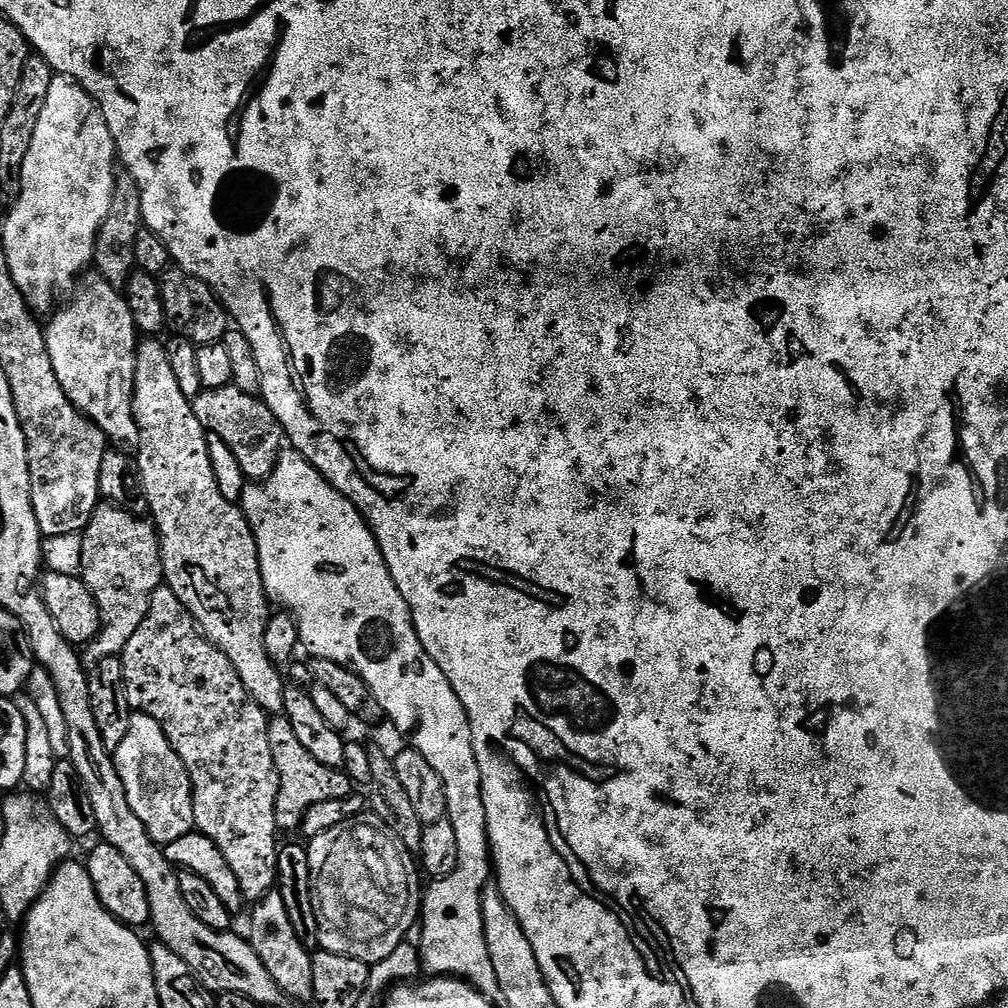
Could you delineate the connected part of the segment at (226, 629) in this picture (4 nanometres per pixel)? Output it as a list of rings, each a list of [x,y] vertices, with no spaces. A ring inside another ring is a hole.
[[[144,338],[137,343],[132,409],[134,410],[134,418],[136,419],[138,445],[140,444],[138,480],[142,485],[143,499],[148,502],[148,512],[156,525],[157,532],[160,534],[160,553],[162,554],[162,560],[164,562],[164,579],[167,587],[172,588],[174,594],[178,594],[180,601],[187,606],[189,614],[195,618],[200,631],[208,637],[208,640],[213,646],[218,650],[222,650],[222,654],[226,654],[226,658],[230,658],[234,670],[238,670],[238,678],[242,678],[242,686],[246,686],[246,690],[252,695],[252,701],[255,702],[265,714],[283,713],[286,680],[283,675],[280,677],[281,669],[273,664],[272,659],[266,654],[266,642],[264,639],[266,638],[266,622],[270,615],[270,601],[264,592],[264,579],[262,578],[262,570],[260,569],[256,539],[252,533],[251,526],[248,524],[248,520],[244,516],[243,507],[241,507],[239,503],[222,498],[222,490],[218,490],[218,482],[214,478],[214,466],[210,462],[210,450],[208,449],[209,433],[205,432],[202,422],[198,422],[198,418],[192,409],[192,401],[186,398],[186,394],[182,394],[182,389],[178,386],[178,374],[174,374],[174,366],[170,364],[170,351],[166,347],[166,344],[164,348],[164,344],[160,341],[160,338]]]

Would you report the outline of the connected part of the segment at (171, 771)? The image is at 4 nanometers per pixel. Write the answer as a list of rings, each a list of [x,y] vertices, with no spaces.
[[[133,711],[130,730],[126,730],[122,746],[114,750],[114,759],[130,808],[142,818],[142,826],[146,826],[152,841],[163,846],[193,831],[196,798],[192,795],[190,774],[154,718]]]

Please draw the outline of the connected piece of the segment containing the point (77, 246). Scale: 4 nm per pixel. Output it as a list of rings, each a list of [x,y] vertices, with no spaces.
[[[53,75],[30,151],[22,162],[16,205],[4,220],[2,251],[33,313],[51,313],[57,307],[56,295],[67,293],[81,279],[83,268],[93,263],[98,230],[110,214],[117,175],[116,143],[96,99],[70,77]]]

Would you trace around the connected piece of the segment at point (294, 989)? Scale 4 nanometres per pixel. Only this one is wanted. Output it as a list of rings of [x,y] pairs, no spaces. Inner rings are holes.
[[[279,890],[267,892],[261,900],[255,901],[252,912],[252,936],[250,943],[253,950],[262,958],[266,970],[270,970],[270,978],[279,986],[281,993],[292,1000],[312,1000],[314,994],[314,966],[312,965],[312,952],[301,940],[294,930],[294,922],[290,922],[290,910],[286,908],[286,902]]]

